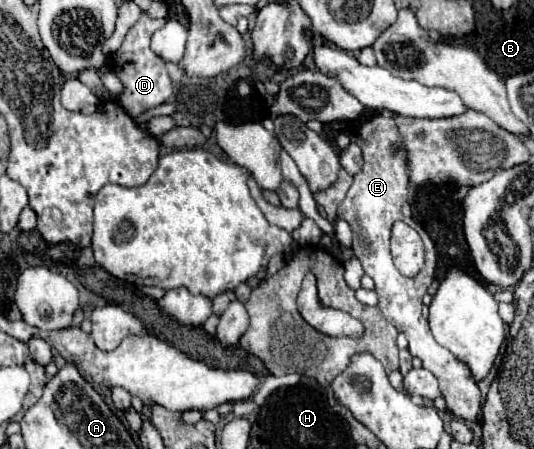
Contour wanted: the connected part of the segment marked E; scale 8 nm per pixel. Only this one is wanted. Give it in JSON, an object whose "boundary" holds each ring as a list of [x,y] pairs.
{"boundary":[[[374,117],[366,121],[360,131],[356,133],[356,143],[360,145],[364,153],[364,167],[360,173],[354,175],[352,187],[348,189],[344,201],[338,207],[338,219],[348,221],[352,227],[352,251],[354,257],[362,263],[362,269],[366,275],[374,279],[376,295],[378,295],[378,307],[386,321],[390,321],[398,331],[402,331],[408,337],[408,349],[412,355],[420,357],[424,367],[430,369],[438,381],[442,397],[446,399],[448,409],[464,419],[464,421],[478,421],[482,417],[482,395],[480,387],[474,381],[470,367],[464,361],[458,361],[448,349],[440,347],[434,341],[434,335],[430,333],[430,325],[422,315],[422,297],[428,291],[434,271],[436,271],[436,249],[426,231],[422,235],[426,245],[426,263],[422,271],[414,277],[404,277],[392,263],[390,257],[390,233],[392,225],[396,221],[404,221],[402,215],[402,203],[408,201],[408,167],[402,157],[402,153],[392,153],[392,147],[398,143],[398,129],[394,125],[394,119],[386,117]]]}

